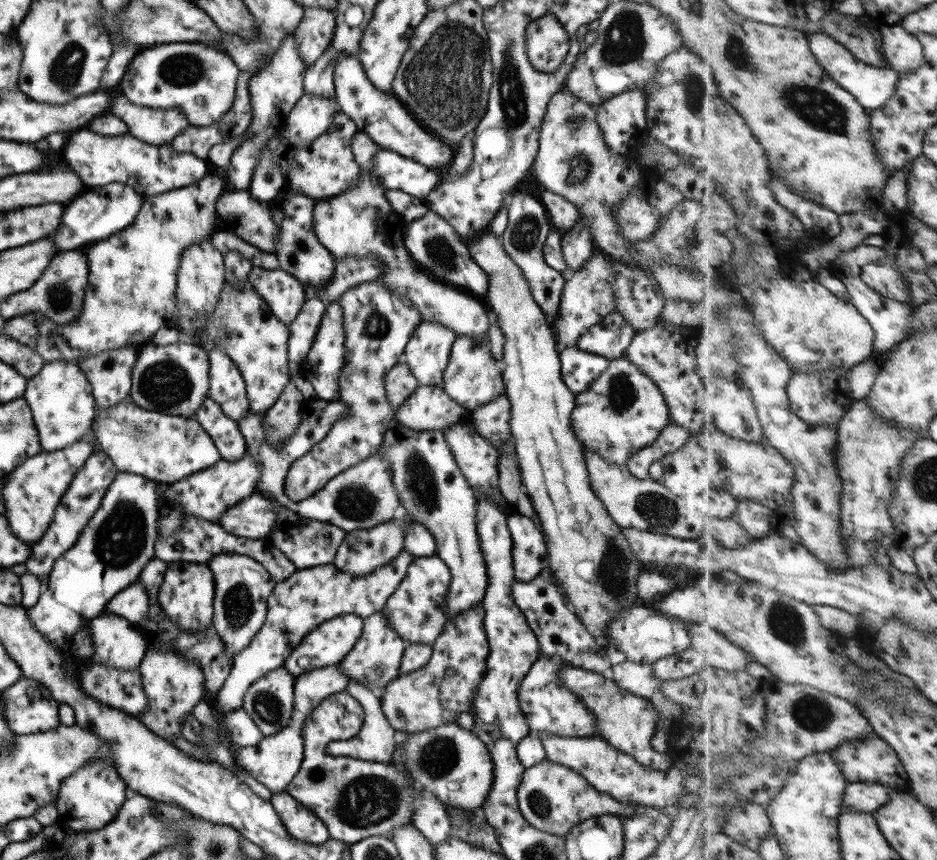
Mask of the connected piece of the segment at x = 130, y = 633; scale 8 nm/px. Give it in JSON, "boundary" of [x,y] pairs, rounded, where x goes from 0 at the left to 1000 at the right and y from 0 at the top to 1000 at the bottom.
{"boundary":[[[109,712],[94,726],[100,748],[100,763],[93,773],[107,771],[126,778],[148,776],[158,748],[138,721],[117,712]]]}

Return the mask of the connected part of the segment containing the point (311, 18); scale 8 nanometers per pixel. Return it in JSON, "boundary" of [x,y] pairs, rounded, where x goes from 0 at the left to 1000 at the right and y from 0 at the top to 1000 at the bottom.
{"boundary":[[[326,9],[324,20],[313,41],[320,66],[324,69],[328,78],[332,78],[350,56],[358,30],[358,16],[352,12]]]}

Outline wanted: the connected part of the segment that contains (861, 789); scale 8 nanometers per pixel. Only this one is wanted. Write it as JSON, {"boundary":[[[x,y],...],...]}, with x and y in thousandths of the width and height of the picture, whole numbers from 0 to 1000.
{"boundary":[[[906,909],[900,944],[918,942],[918,944],[935,945],[952,930],[952,914],[943,912]]]}

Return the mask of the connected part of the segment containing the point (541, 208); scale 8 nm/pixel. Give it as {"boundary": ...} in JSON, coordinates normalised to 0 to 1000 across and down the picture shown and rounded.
{"boundary":[[[550,223],[544,230],[542,237],[542,260],[541,266],[534,276],[538,291],[542,293],[542,298],[553,307],[553,312],[557,314],[557,321],[564,326],[568,347],[572,349],[572,353],[578,358],[586,379],[591,385],[591,374],[597,367],[598,347],[602,335],[603,324],[601,317],[591,314],[583,303],[581,303],[580,286],[585,271],[591,267],[590,262],[586,257],[584,245],[581,237],[574,229],[568,228],[561,223]]]}

